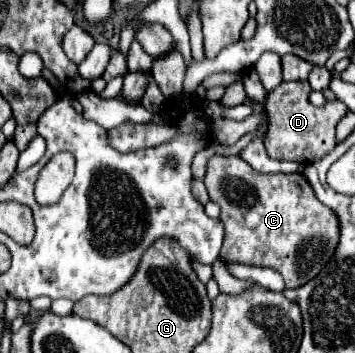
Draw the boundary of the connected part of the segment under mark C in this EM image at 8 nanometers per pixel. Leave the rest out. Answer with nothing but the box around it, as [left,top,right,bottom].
[203,155,337,289]

